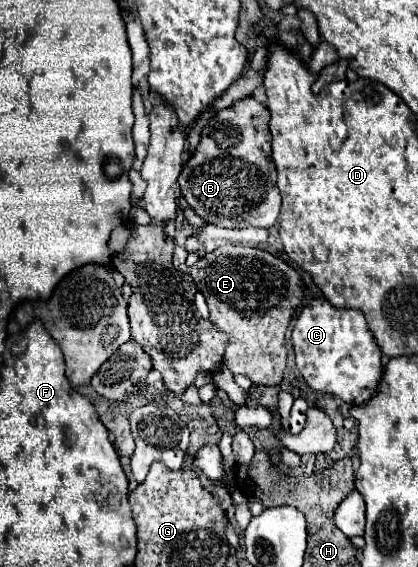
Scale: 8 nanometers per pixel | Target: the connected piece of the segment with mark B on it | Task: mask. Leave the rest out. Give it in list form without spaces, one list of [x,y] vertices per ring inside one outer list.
[[[245,97],[233,107],[219,111],[203,129],[197,153],[185,163],[179,185],[189,207],[205,221],[225,229],[263,227],[269,229],[279,219],[281,195],[275,185],[277,171],[271,159],[269,109]]]

